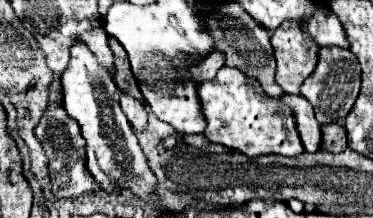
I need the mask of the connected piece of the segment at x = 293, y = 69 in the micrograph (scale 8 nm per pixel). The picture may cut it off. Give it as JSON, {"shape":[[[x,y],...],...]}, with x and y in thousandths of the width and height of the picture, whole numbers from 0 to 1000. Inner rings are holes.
{"shape":[[[761,96],[729,161],[729,216],[740,261],[740,381],[783,436],[804,427],[804,390],[853,298],[858,216],[826,197],[826,161],[794,115],[794,96]]]}

